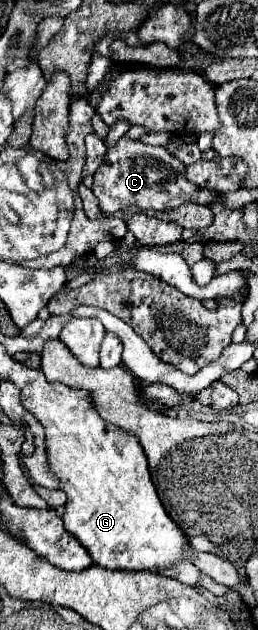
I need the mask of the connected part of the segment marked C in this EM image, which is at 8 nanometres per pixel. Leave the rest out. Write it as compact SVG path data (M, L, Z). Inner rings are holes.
M122 137L116 147L108 149L104 163L94 173L94 195L100 201L102 211L122 211L130 205L140 209L166 209L170 199L186 197L194 199L198 195L198 187L186 179L186 165L180 163L166 147L144 145L142 141L134 141ZM134 157L134 159L132 159Z

